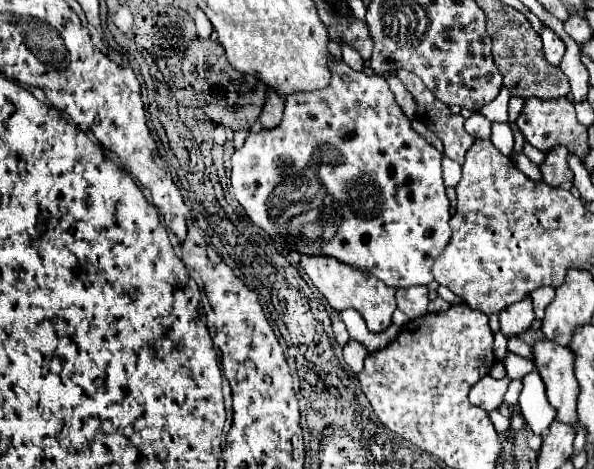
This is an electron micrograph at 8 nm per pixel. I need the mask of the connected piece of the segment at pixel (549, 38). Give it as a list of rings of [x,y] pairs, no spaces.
[[[542,27],[540,37],[542,37],[542,43],[544,43],[544,51],[546,51],[548,61],[550,61],[552,65],[560,65],[560,59],[562,59],[564,51],[566,51],[564,41],[562,41],[554,31],[550,31],[550,29],[546,29],[546,27]]]

